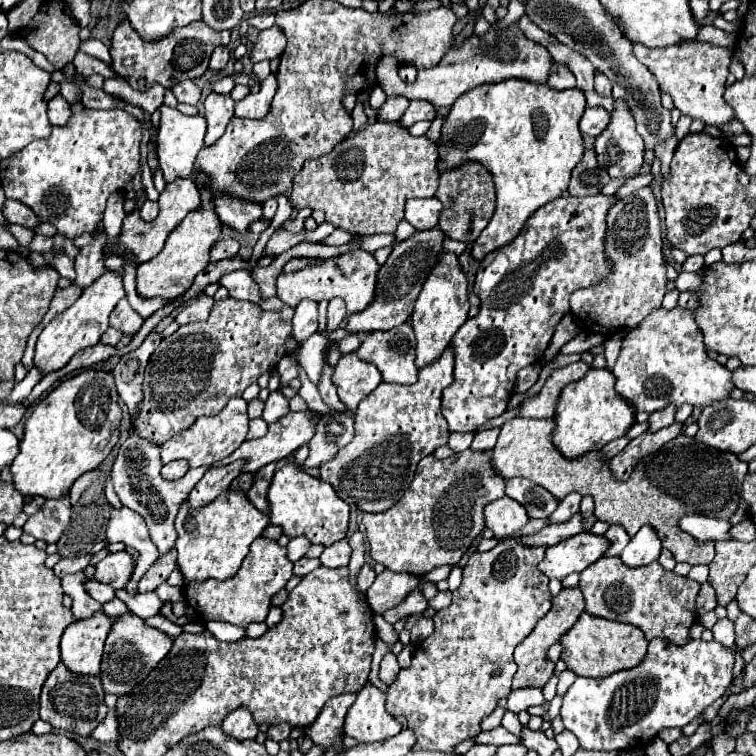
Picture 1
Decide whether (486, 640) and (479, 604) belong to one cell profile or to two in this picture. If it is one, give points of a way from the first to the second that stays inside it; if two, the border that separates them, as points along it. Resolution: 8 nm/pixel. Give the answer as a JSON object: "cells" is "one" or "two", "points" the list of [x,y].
{"cells":"one","points":[[480,623]]}

